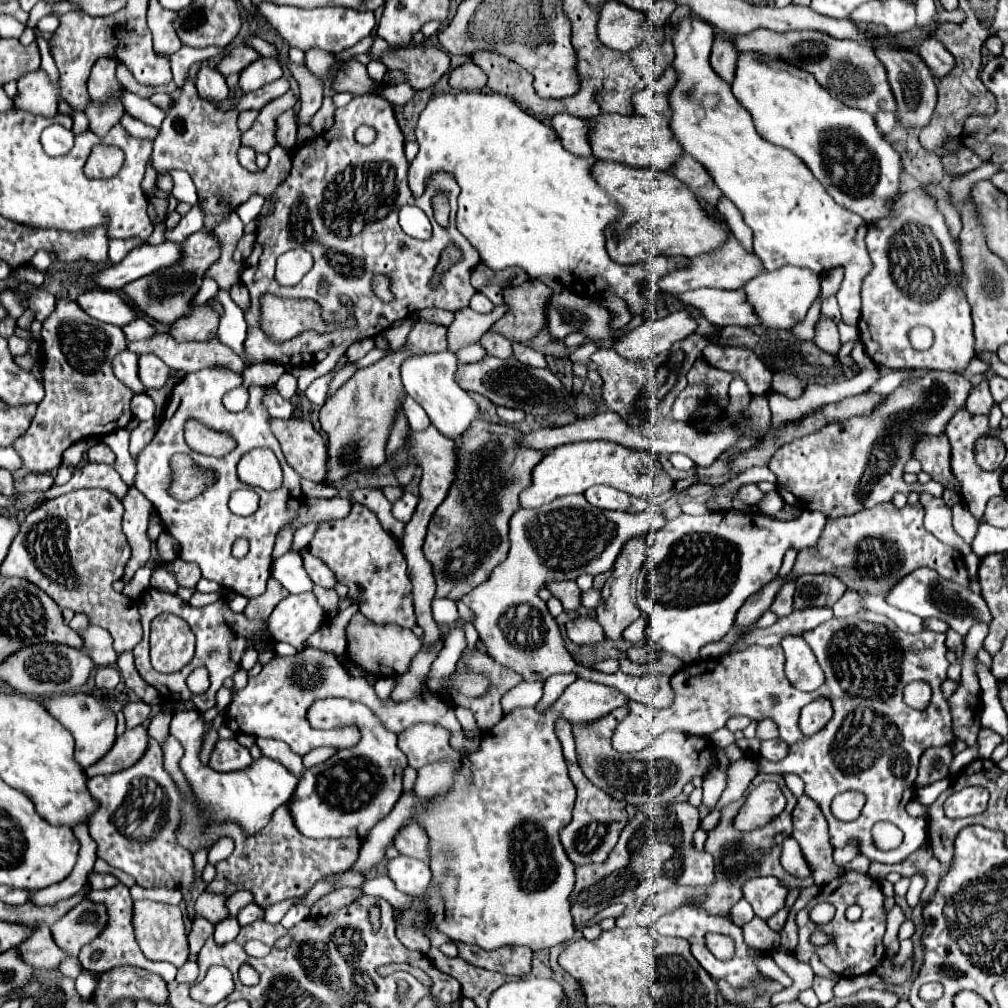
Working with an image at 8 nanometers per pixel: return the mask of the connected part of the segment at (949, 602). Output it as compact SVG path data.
M921 567L919 571L913 571L913 575L903 577L901 583L897 583L891 591L887 591L885 599L893 607L919 615L923 619L937 617L937 619L945 621L959 635L967 635L969 629L973 627L973 623L987 623L987 625L991 623L991 611L981 593L973 593L969 587L951 583L951 581L943 579L937 571L931 571L927 567Z

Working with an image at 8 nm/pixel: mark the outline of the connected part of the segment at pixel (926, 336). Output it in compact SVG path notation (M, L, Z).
M916 326L909 332L909 341L915 350L926 350L933 344L933 333L927 327Z

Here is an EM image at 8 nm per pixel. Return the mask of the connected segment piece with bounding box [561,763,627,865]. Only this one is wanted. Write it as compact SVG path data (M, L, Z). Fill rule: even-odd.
M569 763L569 775L577 787L577 801L573 809L573 821L561 831L561 843L567 851L567 855L573 859L575 865L585 863L603 863L609 855L609 851L615 847L619 833L627 825L627 803L617 801L609 797L605 791L597 789L579 769L579 765Z

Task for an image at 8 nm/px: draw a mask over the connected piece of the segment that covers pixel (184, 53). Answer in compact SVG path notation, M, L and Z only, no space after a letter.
M181 47L179 51L165 55L165 53L157 53L161 57L167 57L173 69L173 81L181 87L183 79L185 79L185 71L195 63L195 61L205 61L217 53L221 53L223 49L215 49L215 47L207 47L207 49L189 49L189 47Z

